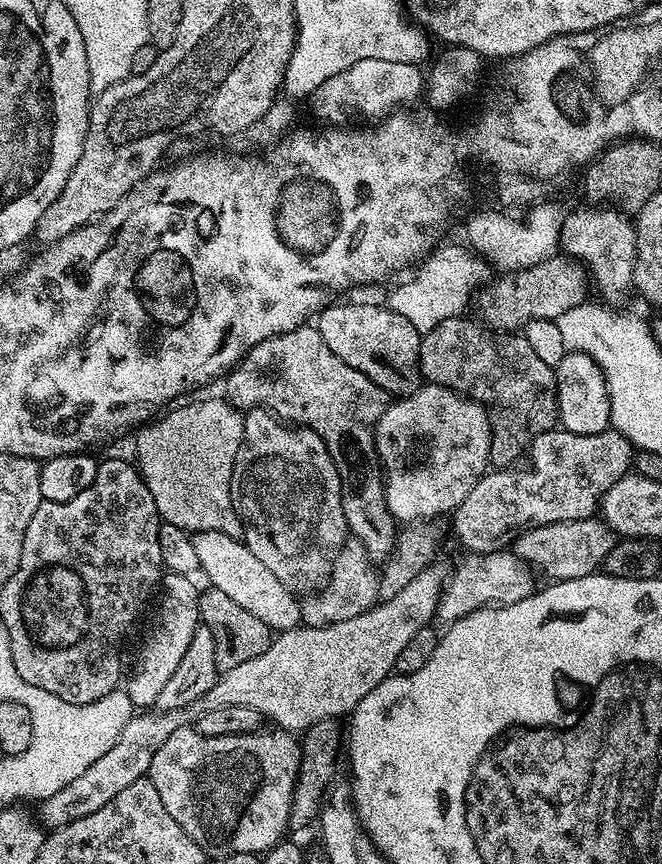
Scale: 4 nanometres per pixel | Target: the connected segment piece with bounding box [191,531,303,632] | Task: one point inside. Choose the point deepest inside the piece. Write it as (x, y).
(229, 566)

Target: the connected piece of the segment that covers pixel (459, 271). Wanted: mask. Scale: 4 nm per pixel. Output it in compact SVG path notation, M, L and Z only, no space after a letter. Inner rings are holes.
M442 244L417 265L414 277L398 285L390 294L387 305L406 318L420 333L429 332L448 317L461 315L483 285L490 266L469 247Z

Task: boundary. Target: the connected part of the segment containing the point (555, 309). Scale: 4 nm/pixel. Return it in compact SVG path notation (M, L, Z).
M557 254L546 259L526 270L513 271L511 274L501 275L492 284L485 283L479 289L474 300L474 308L480 311L479 319L483 321L489 329L500 334L512 334L523 327L531 320L555 320L568 310L583 304L587 301L588 288L590 292L590 278L587 269L579 261L571 257Z

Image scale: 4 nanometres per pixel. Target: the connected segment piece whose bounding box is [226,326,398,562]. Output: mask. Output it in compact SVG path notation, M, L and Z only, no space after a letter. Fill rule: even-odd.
M314 326L295 328L286 334L278 334L266 342L254 346L246 355L244 355L243 360L227 373L226 381L227 380L228 393L226 393L226 399L233 408L237 410L247 410L257 406L263 406L267 408L269 412L275 412L281 420L291 422L296 426L313 428L313 430L321 436L330 450L334 466L338 470L341 481L344 483L344 513L346 514L349 533L351 533L355 539L360 540L362 546L366 546L368 556L373 562L385 561L392 552L392 547L395 545L398 533L397 521L393 520L392 515L389 514L388 507L384 501L384 477L380 466L380 458L376 454L376 424L380 420L381 414L384 413L385 408L387 408L390 403L389 393L383 392L377 384L370 382L370 378L366 378L366 374L354 370L354 366L346 366L346 362L342 362L342 358L338 358L338 354L334 354L334 350L330 350L330 346L326 346L326 342L322 342L322 334Z

